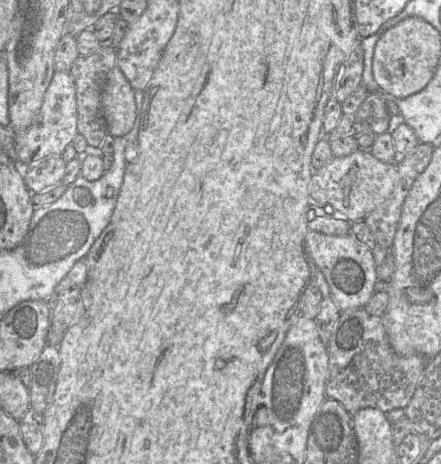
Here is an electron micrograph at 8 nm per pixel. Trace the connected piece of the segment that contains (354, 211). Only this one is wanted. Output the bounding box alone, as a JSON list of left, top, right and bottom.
[309,149,397,222]

